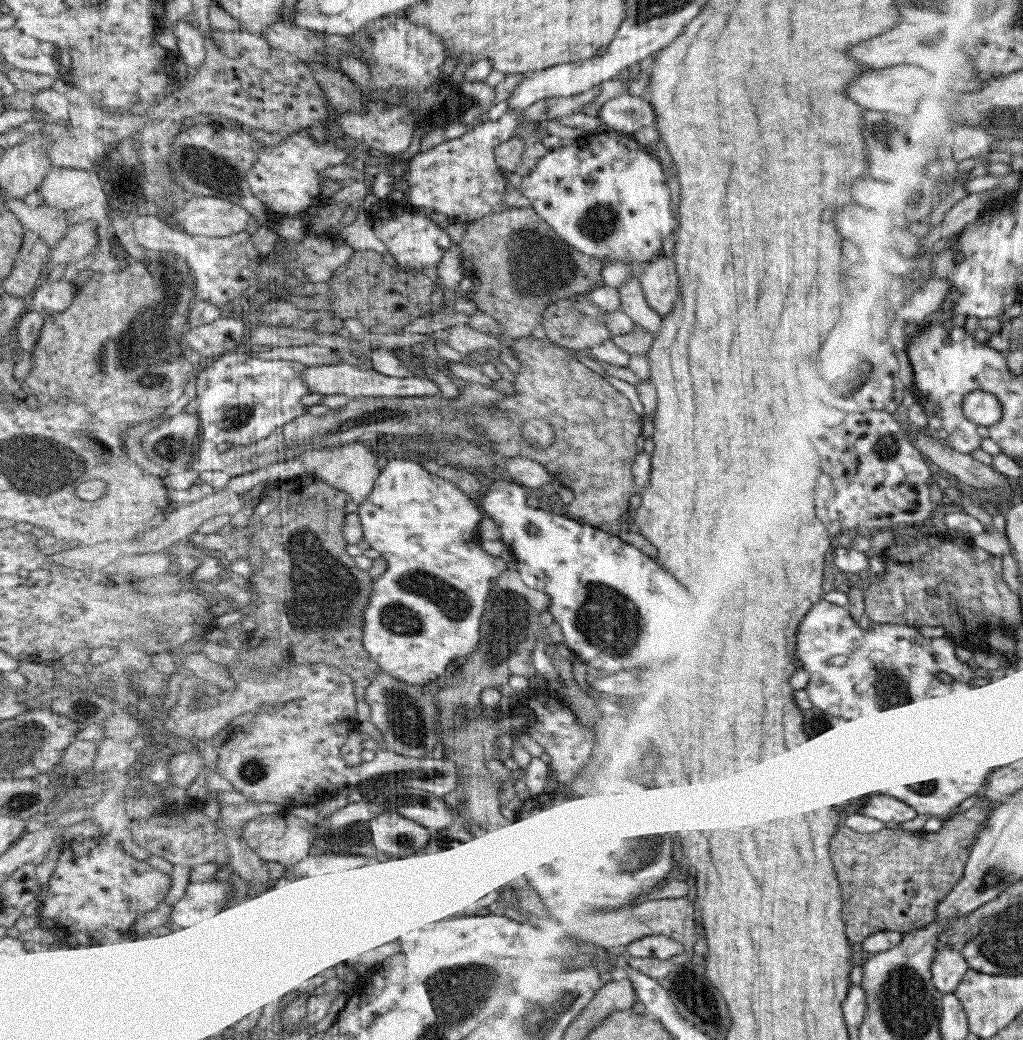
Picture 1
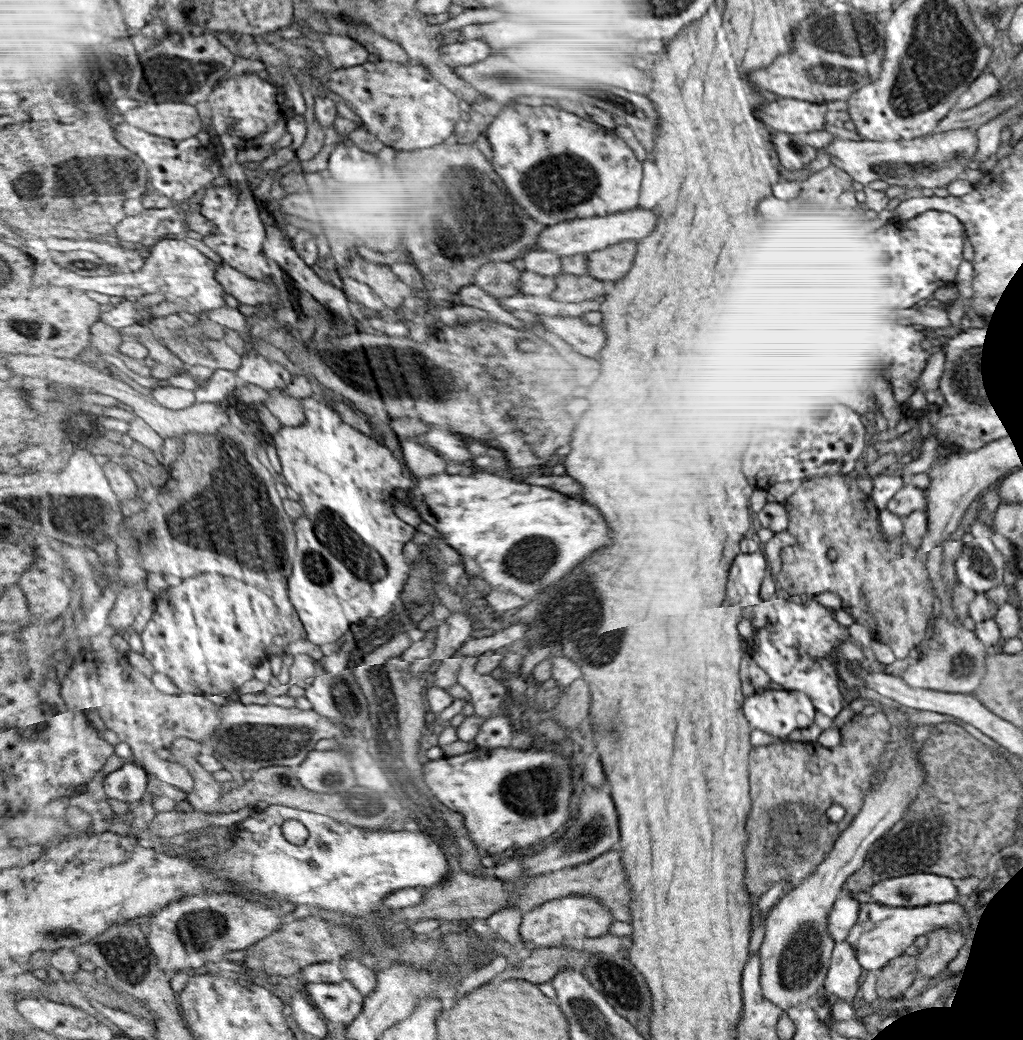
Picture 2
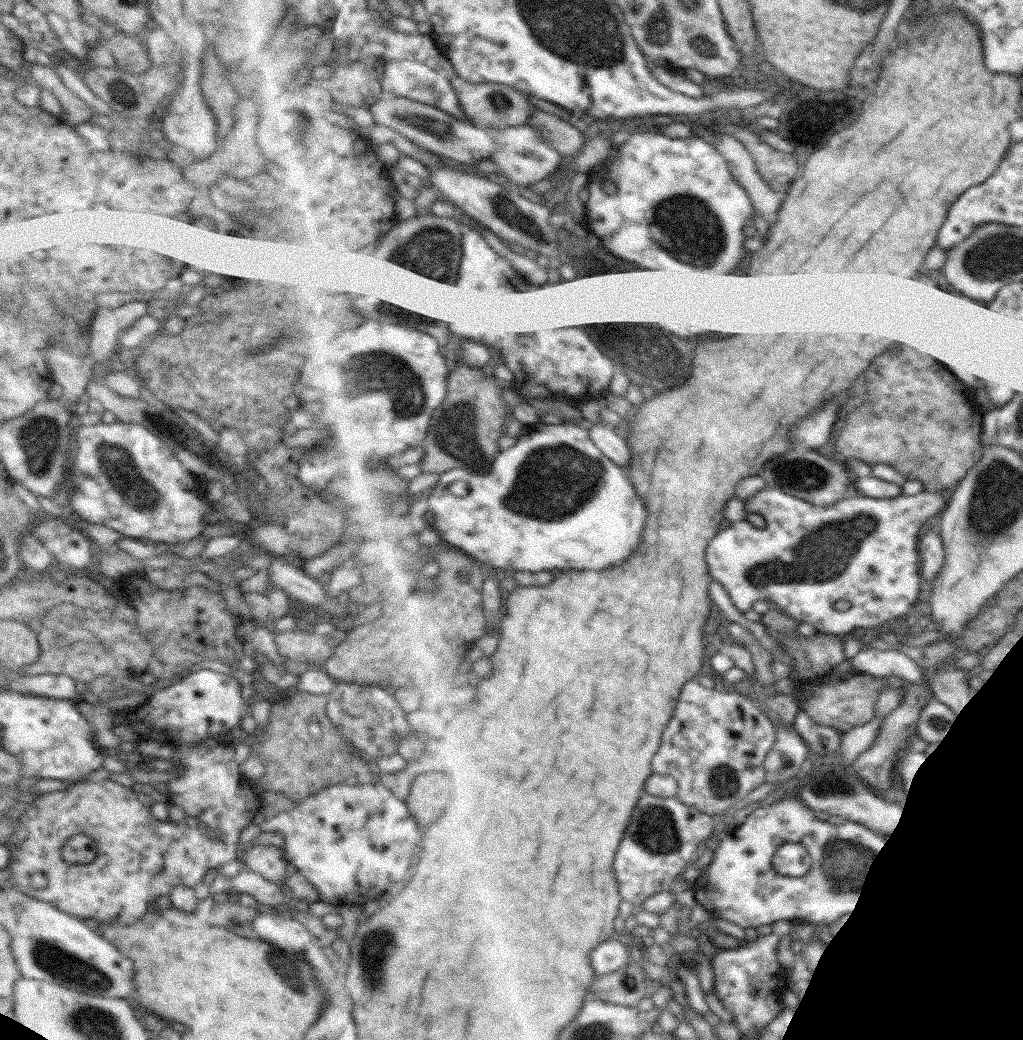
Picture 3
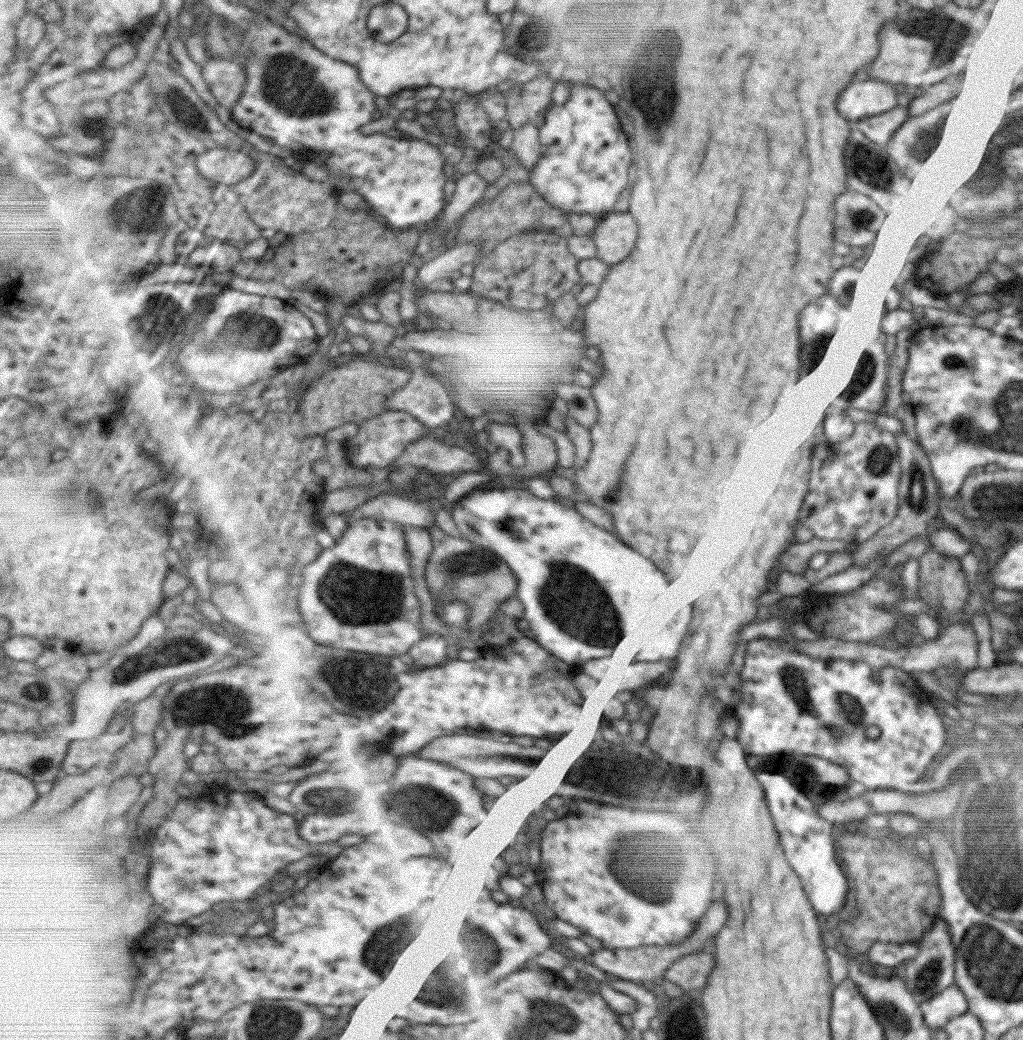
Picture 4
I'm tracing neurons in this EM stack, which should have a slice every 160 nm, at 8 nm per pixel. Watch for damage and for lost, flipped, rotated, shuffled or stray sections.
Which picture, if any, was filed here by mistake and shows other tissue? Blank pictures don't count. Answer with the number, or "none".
none

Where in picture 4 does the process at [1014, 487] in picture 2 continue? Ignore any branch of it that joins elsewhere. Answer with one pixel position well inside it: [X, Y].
[1021, 565]

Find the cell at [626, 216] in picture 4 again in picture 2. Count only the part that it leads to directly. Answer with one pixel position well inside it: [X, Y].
[615, 263]

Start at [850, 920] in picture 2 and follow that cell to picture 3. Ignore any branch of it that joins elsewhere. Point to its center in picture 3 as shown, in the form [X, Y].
[1011, 307]

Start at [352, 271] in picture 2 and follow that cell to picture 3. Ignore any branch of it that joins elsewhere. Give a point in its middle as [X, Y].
[310, 647]

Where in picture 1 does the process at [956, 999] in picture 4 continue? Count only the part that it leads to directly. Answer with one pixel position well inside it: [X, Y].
[954, 1023]

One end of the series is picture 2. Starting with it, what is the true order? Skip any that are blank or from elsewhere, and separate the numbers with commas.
2, 1, 3, 4

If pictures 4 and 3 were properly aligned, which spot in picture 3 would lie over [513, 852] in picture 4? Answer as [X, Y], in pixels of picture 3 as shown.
[572, 154]

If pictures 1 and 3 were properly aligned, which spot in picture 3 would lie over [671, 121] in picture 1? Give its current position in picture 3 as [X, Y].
[396, 933]

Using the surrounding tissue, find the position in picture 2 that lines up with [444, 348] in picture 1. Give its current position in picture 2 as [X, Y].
[367, 295]

